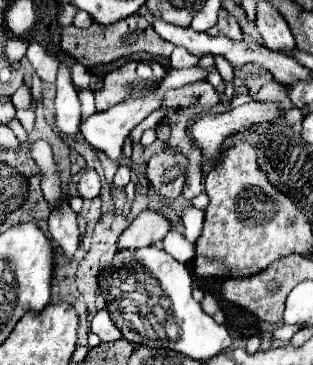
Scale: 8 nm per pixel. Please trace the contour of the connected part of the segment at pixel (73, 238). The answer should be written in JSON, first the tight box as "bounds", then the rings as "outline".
{"bounds":[49,194,79,260],"outline":[[[67,194],[63,196],[63,202],[59,208],[55,208],[49,216],[49,232],[55,244],[61,248],[63,256],[67,260],[73,260],[73,254],[79,246],[79,228],[77,228],[77,218],[75,212],[71,210],[67,202]]]}

